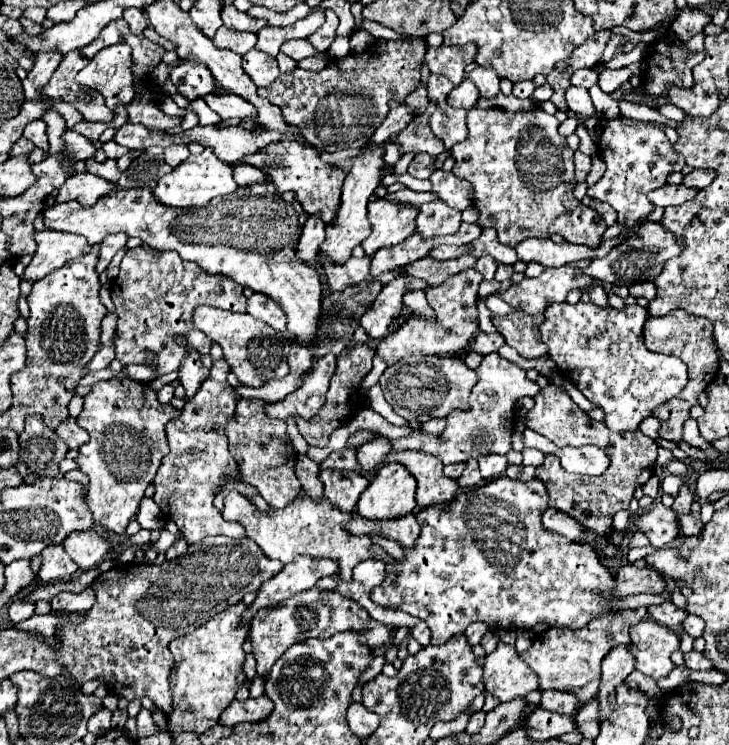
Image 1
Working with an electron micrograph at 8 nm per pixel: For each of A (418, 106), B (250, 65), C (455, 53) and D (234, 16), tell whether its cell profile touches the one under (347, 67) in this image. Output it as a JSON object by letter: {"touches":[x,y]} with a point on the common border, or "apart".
{"A":{"touches":[411,92]},"B":{"touches":[270,84]},"C":{"touches":[424,55]},"D":"apart"}

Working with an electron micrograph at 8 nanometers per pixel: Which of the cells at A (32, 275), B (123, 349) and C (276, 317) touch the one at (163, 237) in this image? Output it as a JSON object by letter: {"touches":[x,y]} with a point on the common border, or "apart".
{"A":{"touches":[70,232]},"B":{"touches":[201,267]},"C":{"touches":[278,305]}}

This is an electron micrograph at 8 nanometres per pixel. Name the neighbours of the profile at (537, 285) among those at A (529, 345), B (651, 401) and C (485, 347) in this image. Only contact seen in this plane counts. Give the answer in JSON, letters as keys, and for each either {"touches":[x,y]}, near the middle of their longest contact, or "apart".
{"A":{"touches":[528,313]},"B":{"touches":[553,303]},"C":"apart"}

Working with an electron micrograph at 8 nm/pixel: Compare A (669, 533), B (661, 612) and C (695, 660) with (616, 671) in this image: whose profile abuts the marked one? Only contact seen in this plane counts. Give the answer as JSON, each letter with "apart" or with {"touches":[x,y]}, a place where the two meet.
{"A":"apart","B":"apart","C":"apart"}

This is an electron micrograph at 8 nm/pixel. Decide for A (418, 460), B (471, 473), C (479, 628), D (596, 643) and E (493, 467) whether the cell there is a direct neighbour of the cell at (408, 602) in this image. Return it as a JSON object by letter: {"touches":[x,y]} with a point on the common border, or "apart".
{"A":{"touches":[440,505]},"B":{"touches":[472,486]},"C":{"touches":[477,621]},"D":{"touches":[586,624]},"E":{"touches":[494,478]}}

